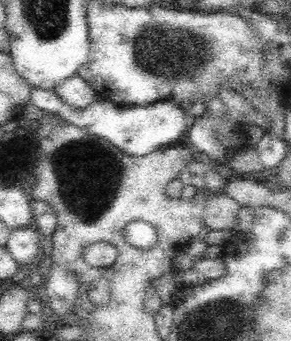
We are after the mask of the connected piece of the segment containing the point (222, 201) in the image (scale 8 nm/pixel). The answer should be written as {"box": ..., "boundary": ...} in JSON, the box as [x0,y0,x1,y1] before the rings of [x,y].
{"box":[204,192,241,231],"boundary":[[[216,192],[206,200],[204,223],[209,231],[235,231],[238,228],[237,214],[241,207],[225,192]]]}

